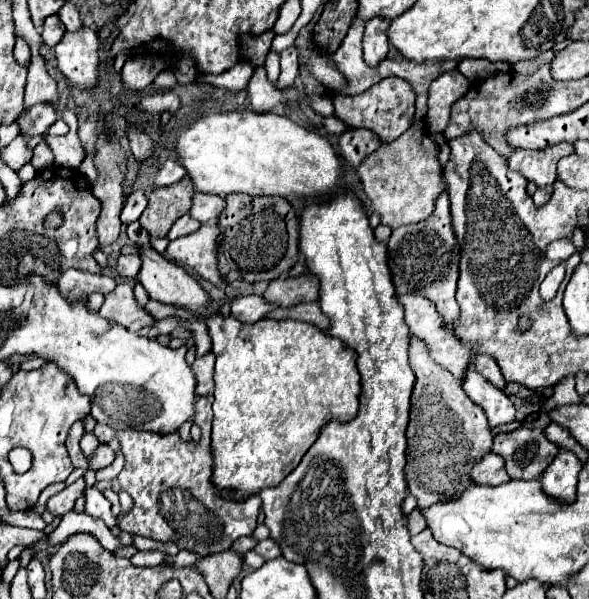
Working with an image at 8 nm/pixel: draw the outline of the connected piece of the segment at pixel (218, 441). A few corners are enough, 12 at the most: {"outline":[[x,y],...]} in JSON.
{"outline":[[206,320],[212,484],[278,486],[358,412],[356,352],[298,320]]}

